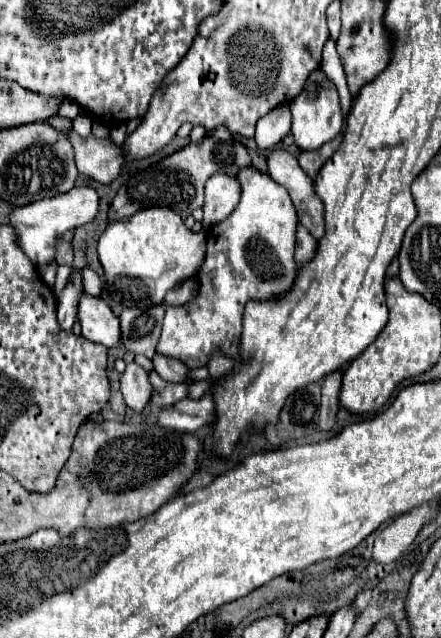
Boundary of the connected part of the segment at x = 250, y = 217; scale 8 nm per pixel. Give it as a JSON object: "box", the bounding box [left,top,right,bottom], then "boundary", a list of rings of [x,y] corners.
{"box":[157,169,299,369],"boundary":[[[243,169],[237,175],[241,181],[241,199],[239,205],[225,217],[221,223],[209,229],[207,233],[207,253],[201,269],[195,275],[197,293],[183,305],[167,307],[163,331],[157,343],[157,353],[165,357],[173,357],[183,361],[189,369],[203,367],[209,363],[213,351],[221,351],[225,357],[239,361],[239,341],[241,341],[241,323],[243,323],[243,309],[249,301],[267,301],[269,297],[285,295],[293,287],[297,279],[297,263],[295,263],[295,233],[299,225],[297,211],[291,203],[289,193],[275,183],[269,175],[259,173],[257,169]]]}

